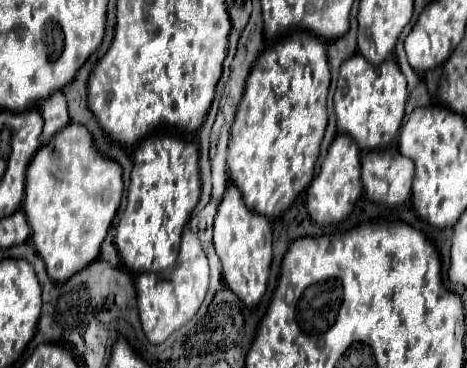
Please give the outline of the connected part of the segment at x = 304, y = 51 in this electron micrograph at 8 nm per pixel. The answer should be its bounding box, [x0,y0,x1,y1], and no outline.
[228,32,330,220]

